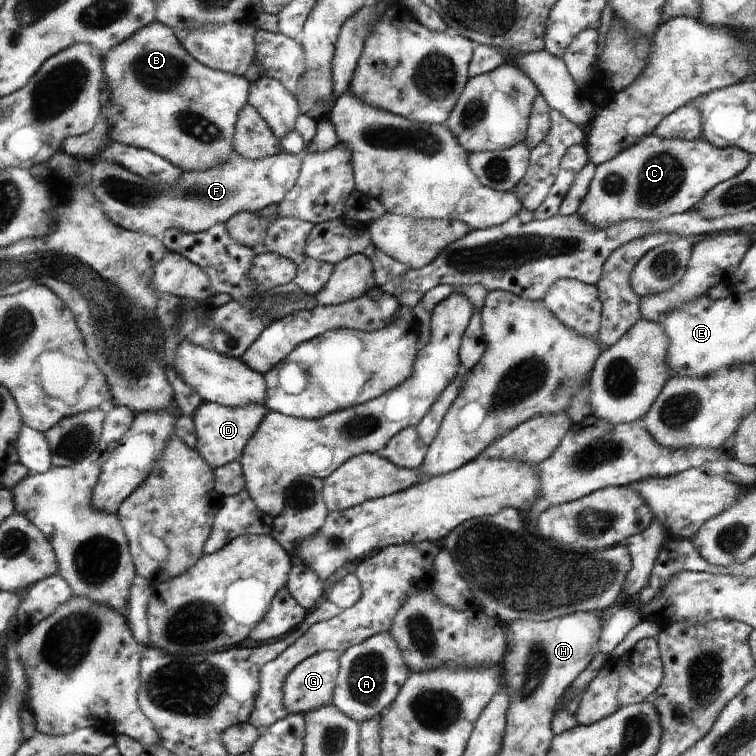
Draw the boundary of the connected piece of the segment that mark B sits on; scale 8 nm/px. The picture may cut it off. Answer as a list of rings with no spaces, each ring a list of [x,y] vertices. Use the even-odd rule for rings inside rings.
[[[153,21],[136,35],[117,45],[104,56],[109,100],[104,104],[110,138],[128,147],[147,149],[167,159],[183,172],[204,173],[228,162],[234,152],[235,126],[239,114],[248,104],[251,84],[243,76],[206,67],[194,58],[175,38],[174,30]]]

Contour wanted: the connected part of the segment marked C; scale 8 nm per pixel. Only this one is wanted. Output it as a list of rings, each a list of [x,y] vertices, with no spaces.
[[[653,133],[640,137],[635,145],[624,149],[611,160],[596,165],[589,194],[583,199],[577,213],[596,227],[606,227],[631,219],[654,221],[675,213],[681,214],[694,210],[713,188],[743,173],[750,163],[751,154],[735,147],[719,148],[702,138],[698,141],[660,139]]]

